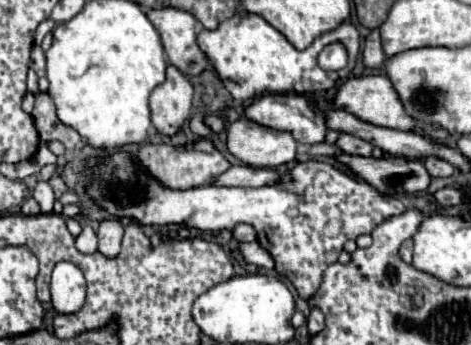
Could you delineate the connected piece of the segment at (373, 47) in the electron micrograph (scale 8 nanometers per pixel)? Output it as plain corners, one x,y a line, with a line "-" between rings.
373,29
367,39
365,39
365,47
363,47
363,63
369,69
379,69
385,63
385,53
381,49
381,41
379,41
379,31

